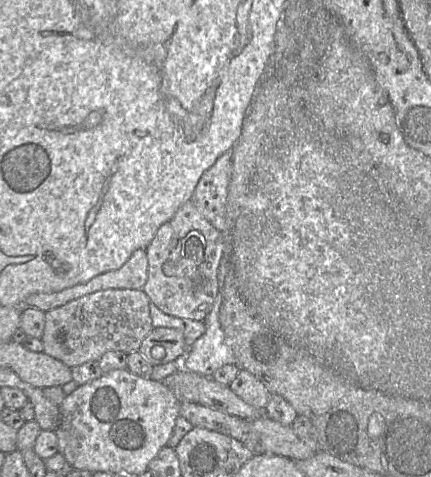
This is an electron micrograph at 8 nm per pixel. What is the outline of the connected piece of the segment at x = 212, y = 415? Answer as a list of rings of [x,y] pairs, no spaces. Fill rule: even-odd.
[[[189,401],[181,402],[180,415],[192,423],[194,427],[203,427],[234,437],[254,455],[266,453],[250,420]]]

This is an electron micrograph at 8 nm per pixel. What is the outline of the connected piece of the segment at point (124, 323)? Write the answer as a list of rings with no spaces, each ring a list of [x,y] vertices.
[[[106,289],[87,294],[45,312],[45,327],[40,338],[43,351],[70,368],[88,361],[99,361],[108,351],[131,353],[138,351],[142,341],[152,331],[150,299],[142,289]]]

